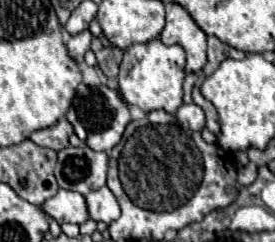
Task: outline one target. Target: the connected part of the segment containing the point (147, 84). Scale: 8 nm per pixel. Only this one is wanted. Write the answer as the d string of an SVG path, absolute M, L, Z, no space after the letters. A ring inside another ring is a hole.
M159 38L147 42L147 44L135 44L125 50L121 72L119 72L119 90L127 104L139 106L143 112L153 110L165 110L169 114L175 114L179 106L183 104L183 72L185 66L185 52L183 48L165 46Z

